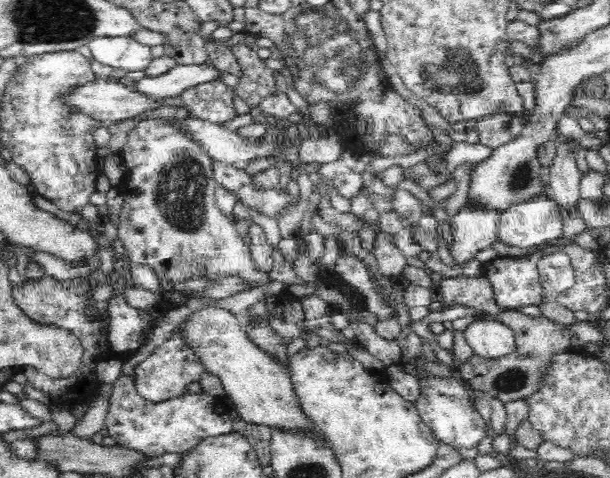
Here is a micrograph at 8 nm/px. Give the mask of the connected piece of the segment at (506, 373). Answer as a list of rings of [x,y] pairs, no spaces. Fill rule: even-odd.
[[[502,310],[494,319],[515,332],[516,349],[502,359],[483,358],[472,354],[465,360],[456,361],[455,373],[466,387],[478,389],[485,397],[494,397],[504,405],[532,395],[538,389],[542,371],[545,371],[552,355],[576,350],[572,347],[570,329],[542,315],[533,317],[518,311]]]

